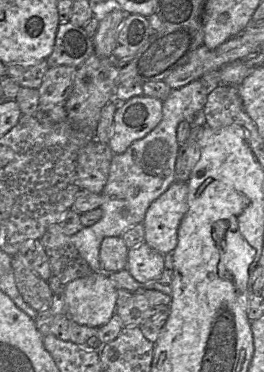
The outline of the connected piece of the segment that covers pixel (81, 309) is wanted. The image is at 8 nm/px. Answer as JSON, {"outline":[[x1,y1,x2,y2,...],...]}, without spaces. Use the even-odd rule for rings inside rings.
{"outline":[[103,271,75,279,65,285,66,312,81,325,100,328,116,313,117,289]]}

